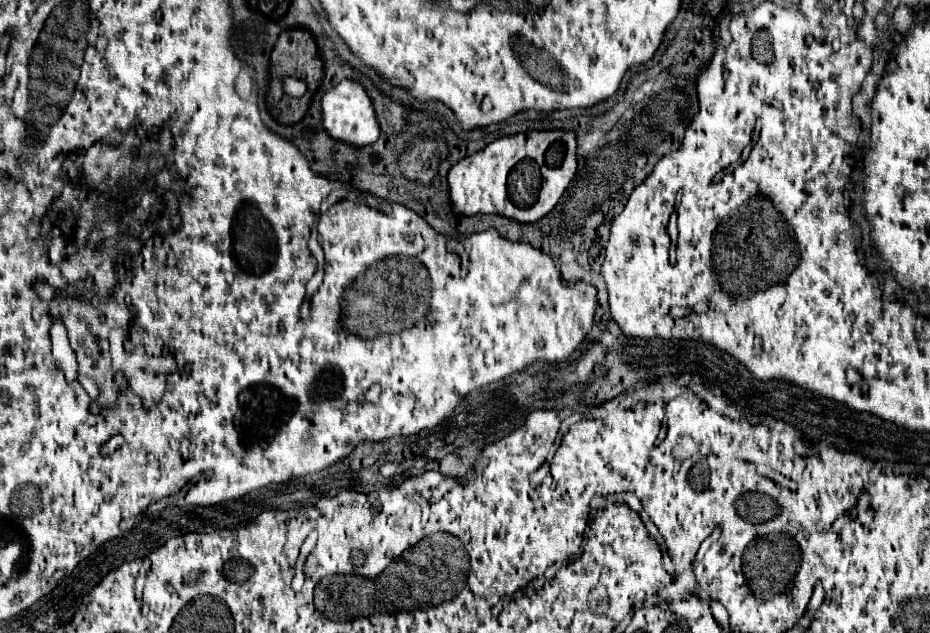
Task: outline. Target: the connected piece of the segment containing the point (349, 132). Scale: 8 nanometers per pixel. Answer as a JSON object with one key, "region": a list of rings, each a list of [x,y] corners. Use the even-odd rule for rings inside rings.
{"region":[[[342,80],[340,84],[326,88],[320,98],[320,110],[322,110],[322,128],[326,134],[338,142],[344,142],[354,148],[362,148],[368,144],[374,144],[380,136],[380,126],[374,116],[372,102],[366,94],[366,90],[352,80]]]}

